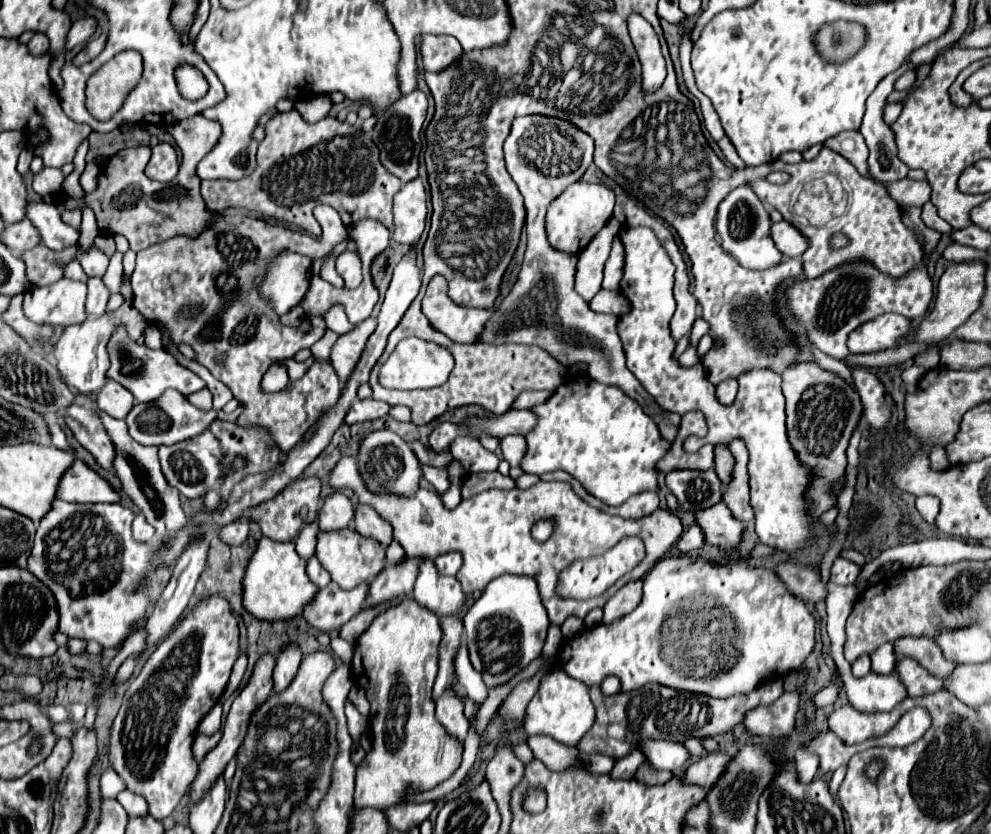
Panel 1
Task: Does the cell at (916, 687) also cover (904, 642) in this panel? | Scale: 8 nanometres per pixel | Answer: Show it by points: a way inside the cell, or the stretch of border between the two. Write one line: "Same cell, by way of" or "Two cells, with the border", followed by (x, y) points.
Two cells, with the border (899, 657), (912, 657), (925, 667), (929, 673), (942, 679), (946, 684)

